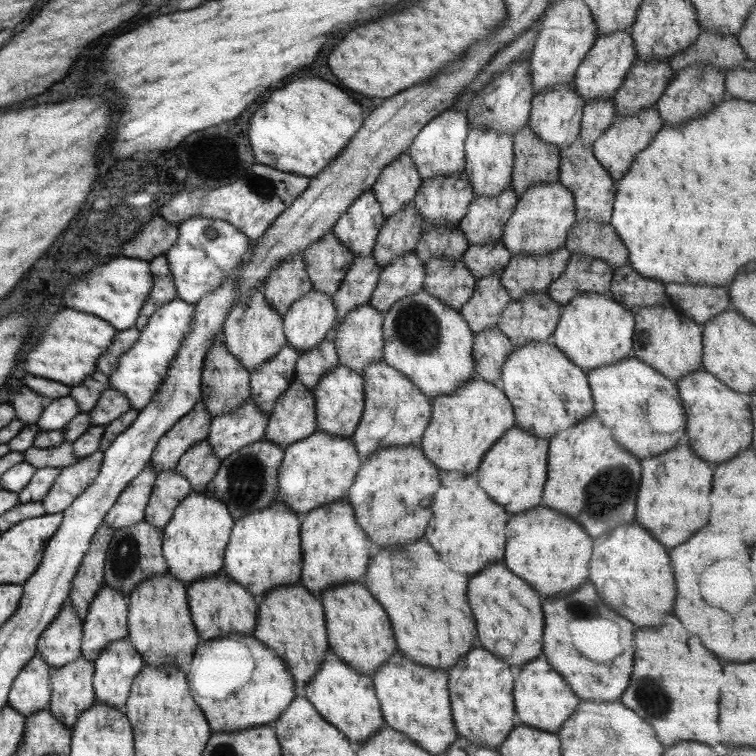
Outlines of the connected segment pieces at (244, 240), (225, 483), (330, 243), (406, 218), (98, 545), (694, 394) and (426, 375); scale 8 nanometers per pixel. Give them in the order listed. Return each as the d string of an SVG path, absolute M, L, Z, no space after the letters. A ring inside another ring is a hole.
M191 217L176 227L177 239L163 255L167 260L168 276L173 276L177 297L194 305L203 295L217 289L241 261L241 256L247 252L251 241L228 222L219 219Z
M258 440L221 459L215 476L206 486L206 491L223 502L233 521L271 505L278 497L278 470L283 458L282 448L271 441Z
M329 231L307 249L303 249L305 273L311 281L311 289L331 298L339 289L341 281L353 260L353 253Z
M413 201L385 218L372 250L377 267L383 269L387 263L395 260L395 257L415 250L424 228L423 220L413 208Z
M101 523L89 542L89 549L81 559L76 574L72 579L68 594L69 603L83 624L85 615L89 612L89 603L93 601L95 593L104 584L105 551L111 541L114 530Z
M704 368L686 374L676 383L683 410L685 410L685 434L691 450L705 462L725 462L737 452L743 452L751 444L751 416L741 396L721 384Z
M424 290L392 304L382 317L382 337L383 361L405 375L429 400L453 392L476 375L472 358L474 334L467 322Z

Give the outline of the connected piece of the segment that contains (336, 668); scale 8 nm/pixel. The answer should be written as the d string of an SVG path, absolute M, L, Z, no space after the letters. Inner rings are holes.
M328 649L321 661L321 667L305 685L302 695L325 721L343 733L350 744L355 747L384 726L382 711L375 694L371 676L353 670Z

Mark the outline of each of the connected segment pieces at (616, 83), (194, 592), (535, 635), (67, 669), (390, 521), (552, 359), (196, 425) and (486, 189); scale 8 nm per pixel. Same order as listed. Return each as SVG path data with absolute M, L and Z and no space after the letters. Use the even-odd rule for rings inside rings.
M629 29L596 38L591 49L585 53L584 59L577 67L572 82L573 89L576 90L578 96L581 96L584 103L592 100L609 100L615 95L625 78L627 69L636 61L633 49Z
M222 572L187 584L186 598L191 622L199 639L211 639L211 626L219 632L215 636L223 638L229 633L251 635L251 632L254 631L259 599L243 589L241 585L231 581Z
M491 564L475 574L467 584L467 602L473 612L477 638L485 650L495 654L514 670L541 654L541 600L535 590L521 582L521 578L513 576L505 566ZM499 648L503 648L505 654L499 652Z
M82 657L52 670L48 711L69 732L77 717L94 703L92 676L94 664Z
M413 445L383 447L362 463L345 499L351 505L357 525L373 544L389 546L421 538L431 518L429 504L439 488L437 472L438 468Z
M531 341L514 347L500 372L502 392L514 414L514 426L527 434L549 438L557 430L583 420L593 412L593 402L586 374L550 342Z
M199 400L185 416L175 422L174 426L165 435L161 435L154 446L148 463L148 466L155 471L155 476L161 473L161 471L175 469L179 462L179 457L185 453L185 450L189 449L191 445L206 439L210 422L211 418L209 413L207 413L207 409L205 409L205 405L203 405L203 401Z
M471 127L468 129L464 144L464 172L475 197L497 197L505 187L511 184L512 163L512 137L505 133L497 133L485 127Z

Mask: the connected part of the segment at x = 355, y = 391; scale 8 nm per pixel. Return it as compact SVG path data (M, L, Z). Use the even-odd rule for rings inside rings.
M338 364L325 373L311 391L316 410L317 430L335 437L351 438L361 420L364 407L363 381L360 373Z

